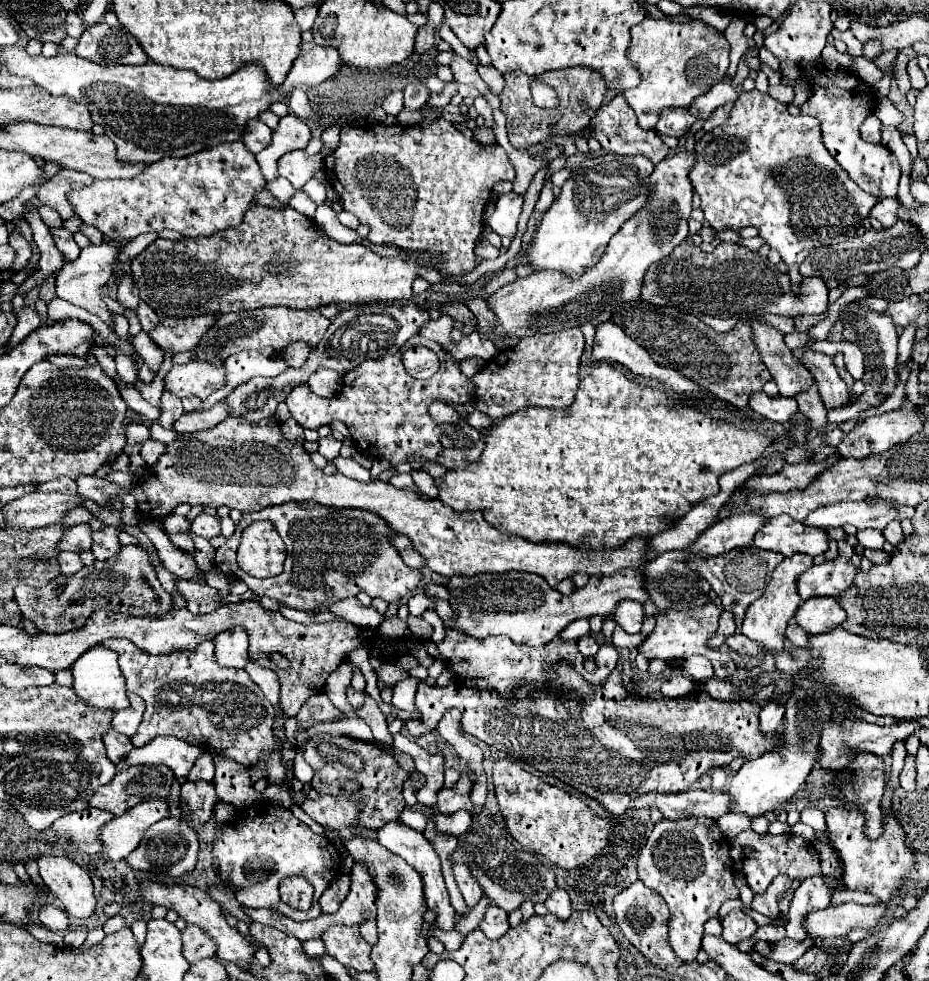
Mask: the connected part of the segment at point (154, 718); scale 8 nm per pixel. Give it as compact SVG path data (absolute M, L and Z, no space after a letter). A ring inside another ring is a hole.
M107 639L103 645L119 655L119 669L127 681L127 691L145 701L143 721L131 737L135 747L143 747L159 735L173 735L203 747L203 751L227 755L245 767L261 761L271 769L273 781L283 781L279 745L271 733L273 707L265 701L247 671L217 665L213 641L203 641L193 651L175 651L169 655L149 655L127 639ZM211 683L233 683L233 687L209 687Z

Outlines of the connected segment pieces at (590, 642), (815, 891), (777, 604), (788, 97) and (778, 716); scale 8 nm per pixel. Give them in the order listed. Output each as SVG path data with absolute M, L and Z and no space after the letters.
M587 635L587 637L581 637L579 639L579 651L585 655L585 657L593 657L597 653L597 641Z
M809 877L807 881L803 881L793 895L791 907L789 907L789 923L785 925L787 937L795 939L795 941L805 941L807 933L801 927L801 921L805 919L807 913L817 911L817 909L825 909L831 903L831 893L829 887L825 885L823 877Z
M791 555L785 557L773 571L773 577L763 593L763 597L759 597L755 603L751 603L751 607L747 609L741 633L753 641L761 641L769 651L781 651L783 649L783 641L785 641L785 629L789 619L795 615L801 597L795 591L795 581L799 579L799 575L803 571L807 571L813 565L813 557L807 555Z
M777 85L777 87L769 87L769 95L785 105L789 105L793 101L793 87L787 85Z
M769 699L765 703L765 707L761 709L759 713L759 719L761 719L761 731L763 733L773 733L779 729L779 725L783 723L783 715L785 715L785 707L783 703L775 701L775 699Z

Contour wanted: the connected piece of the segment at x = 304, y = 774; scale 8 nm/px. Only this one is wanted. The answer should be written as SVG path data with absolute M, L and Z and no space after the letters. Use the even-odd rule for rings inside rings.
M297 743L296 747L297 747L297 755L294 760L295 777L303 784L306 784L311 782L314 775L314 770L303 759L304 745L299 745L299 743Z

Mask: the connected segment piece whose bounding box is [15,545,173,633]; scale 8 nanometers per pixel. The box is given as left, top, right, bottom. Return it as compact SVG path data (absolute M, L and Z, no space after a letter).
M133 545L121 547L115 557L109 557L107 561L95 561L91 567L83 567L71 577L57 575L41 589L19 585L15 589L15 601L23 619L31 621L35 629L43 633L75 631L83 627L87 617L97 609L119 611L133 617L147 617L173 609L171 595L161 587L153 565L149 565L147 551Z

